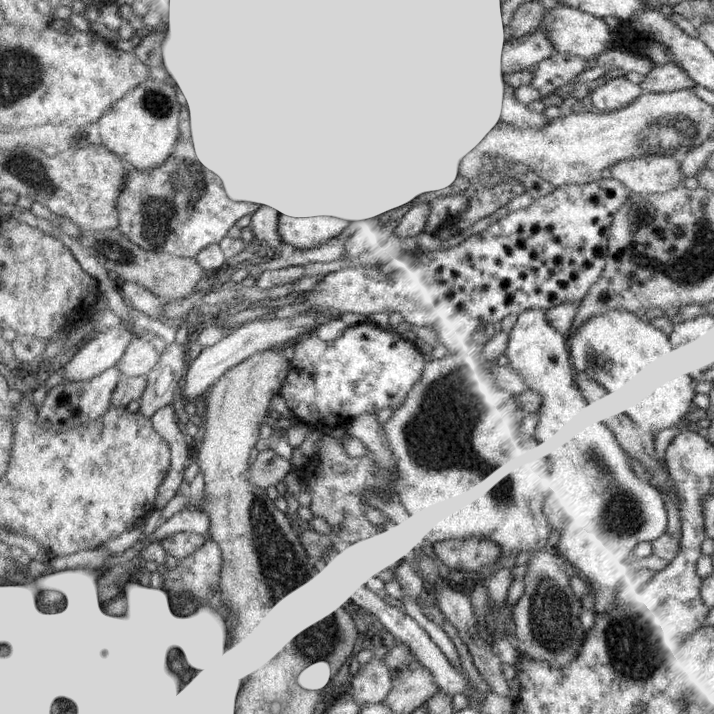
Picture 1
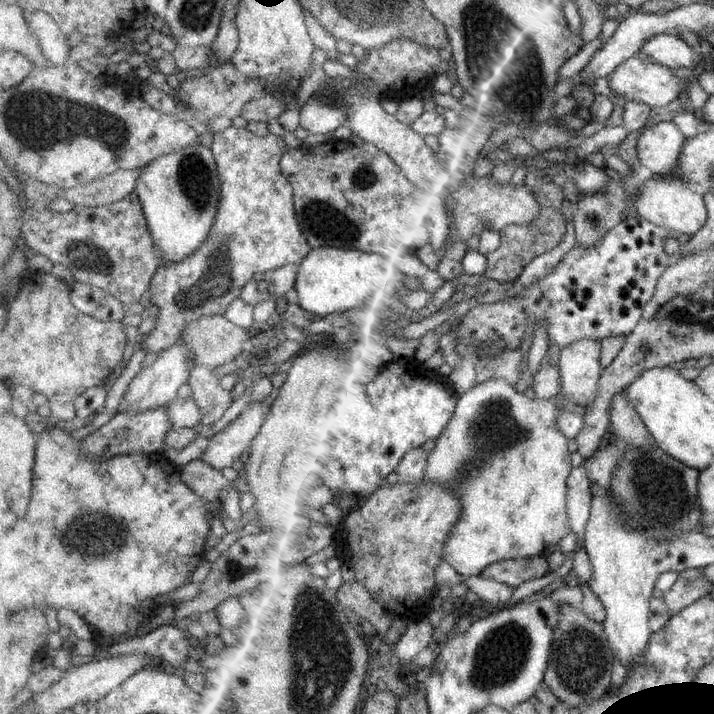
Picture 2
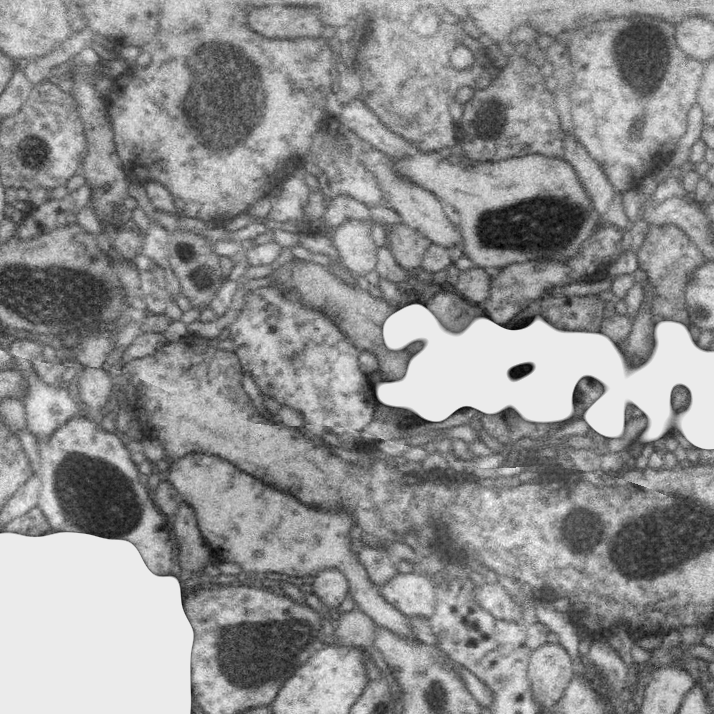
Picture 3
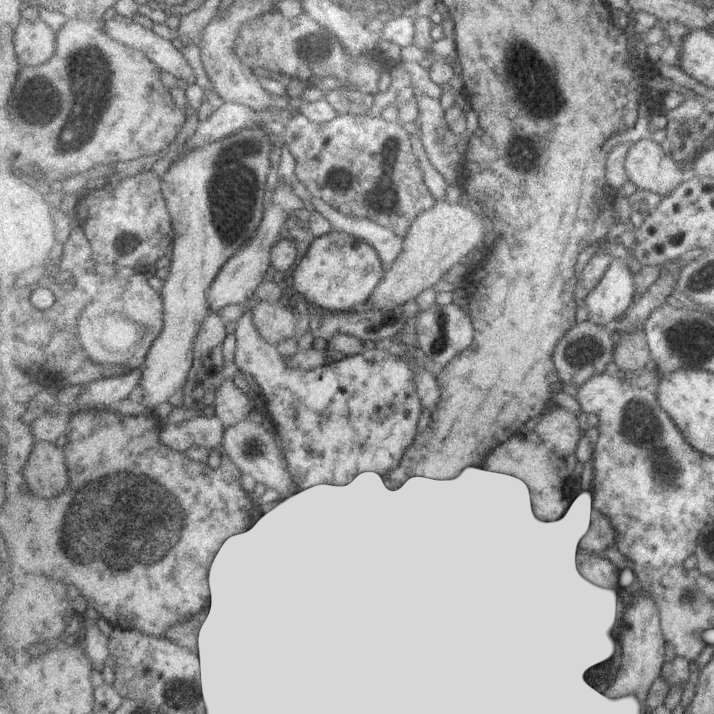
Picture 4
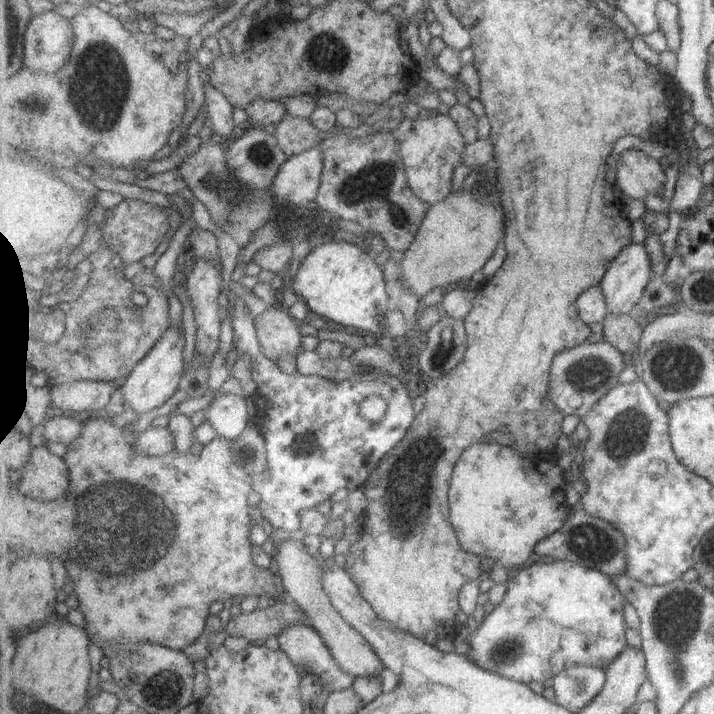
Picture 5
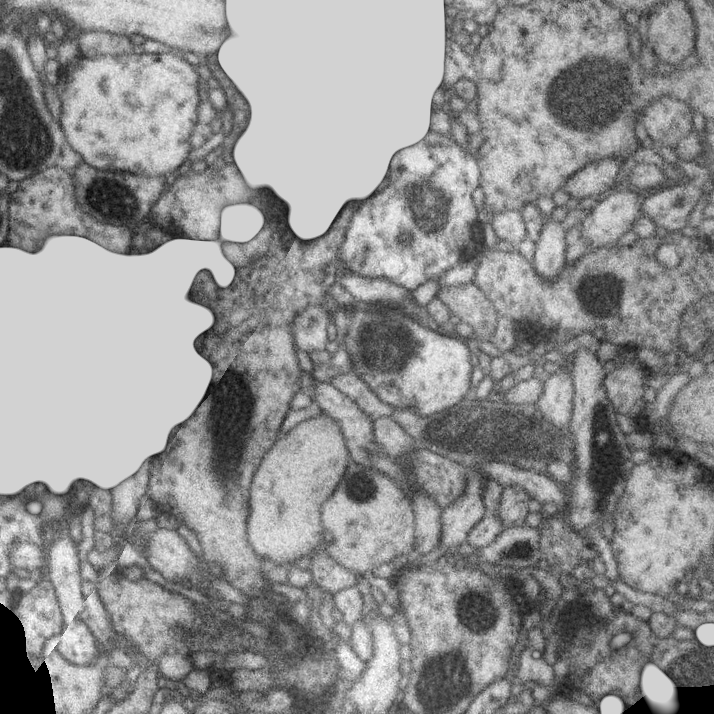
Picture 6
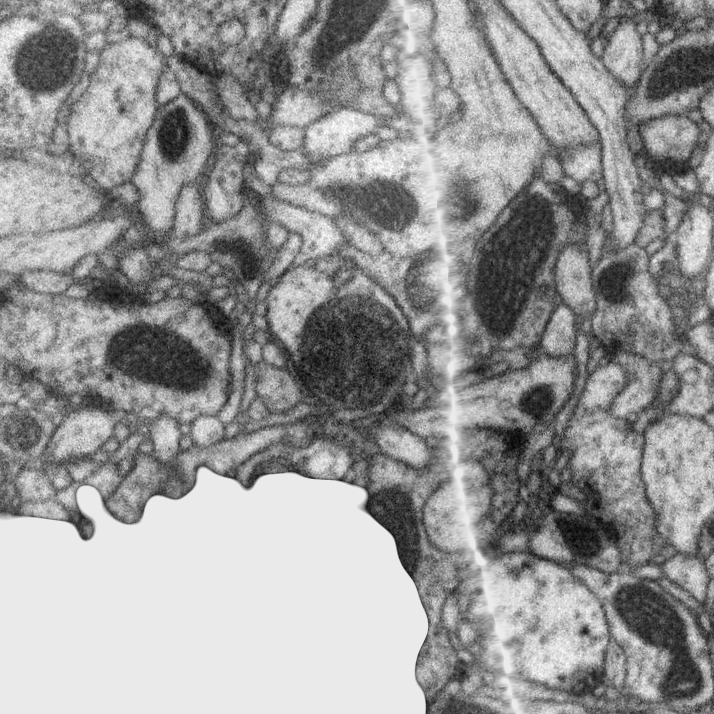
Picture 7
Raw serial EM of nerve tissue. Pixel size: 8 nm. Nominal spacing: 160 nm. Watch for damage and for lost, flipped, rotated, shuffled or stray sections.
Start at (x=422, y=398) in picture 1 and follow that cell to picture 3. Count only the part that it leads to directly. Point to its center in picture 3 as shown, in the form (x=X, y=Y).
(x=263, y=531)

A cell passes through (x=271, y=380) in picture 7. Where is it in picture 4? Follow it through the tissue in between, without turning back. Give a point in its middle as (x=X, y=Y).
(x=277, y=324)

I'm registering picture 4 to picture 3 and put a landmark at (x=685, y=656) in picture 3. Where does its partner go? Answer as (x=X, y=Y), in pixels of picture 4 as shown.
(x=640, y=41)

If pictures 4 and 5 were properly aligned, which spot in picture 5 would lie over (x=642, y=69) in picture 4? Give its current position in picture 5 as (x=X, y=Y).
(x=646, y=86)

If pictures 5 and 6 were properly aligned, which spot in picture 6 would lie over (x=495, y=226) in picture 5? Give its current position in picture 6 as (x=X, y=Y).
(x=288, y=466)

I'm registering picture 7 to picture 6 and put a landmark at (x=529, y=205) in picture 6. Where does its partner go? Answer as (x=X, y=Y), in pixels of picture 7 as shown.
(x=175, y=448)

